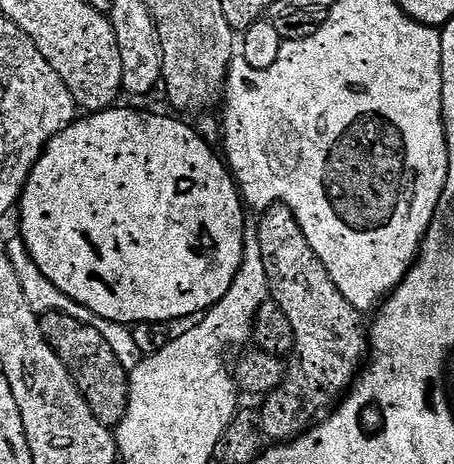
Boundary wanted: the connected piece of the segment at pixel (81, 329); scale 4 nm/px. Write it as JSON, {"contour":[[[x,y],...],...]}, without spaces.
{"contour":[[[44,313],[40,316],[41,335],[53,347],[53,351],[67,365],[72,379],[77,383],[81,395],[89,403],[93,415],[101,424],[117,427],[125,419],[129,407],[129,371],[121,367],[113,347],[105,343],[101,331],[81,323],[81,319],[73,319],[68,313]]]}

